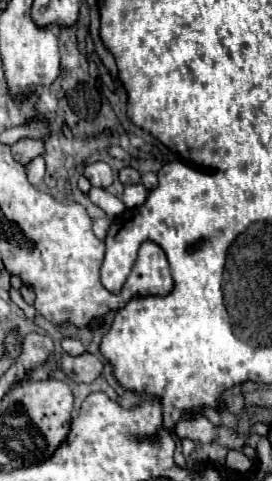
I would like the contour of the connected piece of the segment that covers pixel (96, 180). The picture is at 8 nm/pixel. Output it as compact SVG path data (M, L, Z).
M97 161L91 165L85 165L85 177L91 181L93 187L109 187L113 183L113 171L107 163Z

